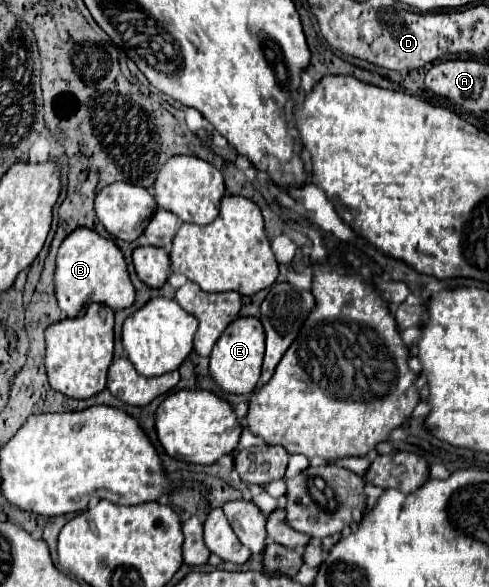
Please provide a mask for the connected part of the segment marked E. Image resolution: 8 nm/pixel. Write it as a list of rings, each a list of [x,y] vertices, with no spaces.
[[[237,317],[235,321],[229,323],[227,331],[217,339],[211,351],[209,375],[223,391],[249,395],[261,377],[263,353],[265,353],[265,331],[261,321],[257,317]]]

